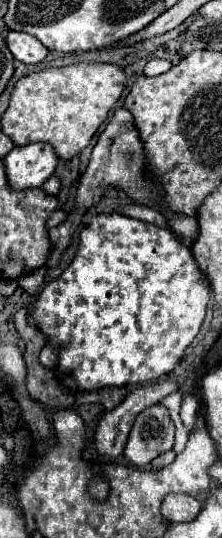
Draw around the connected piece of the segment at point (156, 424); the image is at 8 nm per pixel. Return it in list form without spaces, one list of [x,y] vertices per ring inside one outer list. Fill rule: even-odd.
[[[151,405],[135,419],[127,445],[125,459],[135,467],[149,465],[157,455],[173,449],[175,425],[169,419],[169,411],[163,405]],[[163,419],[163,421],[159,421]]]

